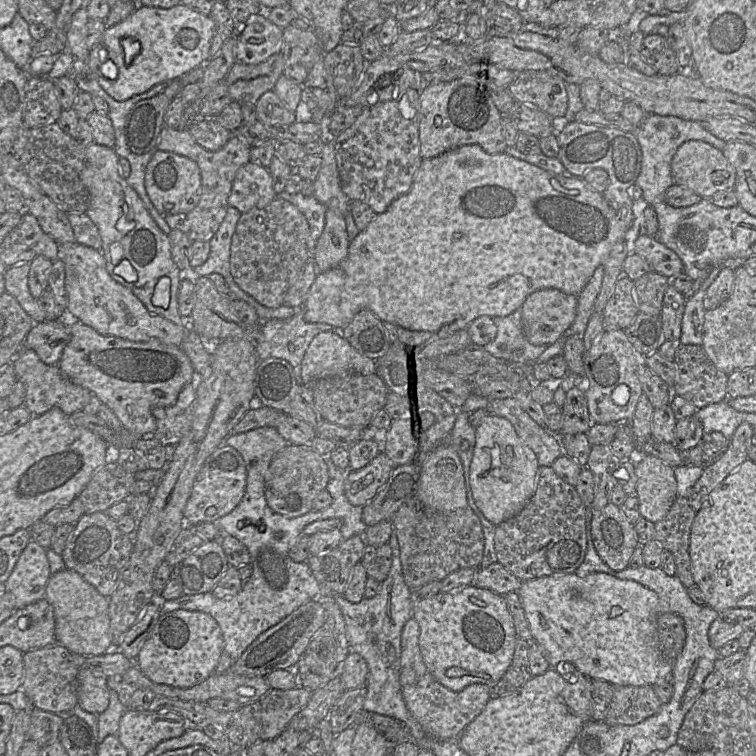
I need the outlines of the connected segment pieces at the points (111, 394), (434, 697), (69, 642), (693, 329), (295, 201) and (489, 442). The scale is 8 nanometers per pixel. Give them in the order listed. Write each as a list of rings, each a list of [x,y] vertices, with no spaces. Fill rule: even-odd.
[[[62,317],[61,320],[69,325],[71,339],[58,367],[74,384],[95,394],[135,436],[152,435],[156,430],[153,408],[173,406],[182,388],[196,380],[195,370],[179,346],[166,345],[158,339],[135,342],[104,336],[73,317]]]
[[[412,617],[405,623],[401,633],[400,685],[403,699],[426,734],[436,740],[458,739],[490,700],[490,687],[476,683],[454,692],[441,685],[422,661],[418,644],[419,632],[419,625]]]
[[[65,568],[52,574],[46,587],[45,599],[54,612],[56,641],[71,653],[96,656],[113,648],[109,598],[101,595],[79,573]]]
[[[722,268],[712,270],[697,292],[689,299],[686,299],[680,337],[680,342],[683,345],[702,345],[704,316],[706,312],[703,299],[708,287],[713,283]]]
[[[285,191],[276,194],[276,199],[284,199],[296,206],[306,217],[310,226],[312,238],[317,241],[325,226],[325,214],[327,207],[319,202],[313,195],[304,196],[298,192],[289,194]]]
[[[495,414],[486,415],[476,428],[470,464],[470,483],[477,507],[494,526],[517,515],[534,495],[539,463],[535,453],[517,436],[512,423]]]

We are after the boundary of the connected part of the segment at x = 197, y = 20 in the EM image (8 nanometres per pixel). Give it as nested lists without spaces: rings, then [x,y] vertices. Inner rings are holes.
[[[182,4],[167,9],[138,5],[126,19],[106,27],[102,44],[108,50],[110,60],[115,63],[117,76],[114,80],[99,76],[96,81],[119,102],[142,94],[157,84],[171,82],[196,67],[206,66],[214,32],[215,24],[209,15]],[[125,37],[140,43],[140,52],[129,65],[125,64],[121,47],[121,39]]]

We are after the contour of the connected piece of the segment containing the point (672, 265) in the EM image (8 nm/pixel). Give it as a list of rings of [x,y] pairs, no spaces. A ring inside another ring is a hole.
[[[640,235],[634,242],[633,252],[645,259],[653,271],[669,279],[683,273],[679,256],[655,237]]]

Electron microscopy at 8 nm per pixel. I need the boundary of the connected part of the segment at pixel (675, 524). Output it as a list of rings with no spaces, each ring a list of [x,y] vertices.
[[[678,496],[666,516],[655,523],[655,539],[673,555],[677,576],[687,589],[695,585],[689,545],[696,513],[687,498]]]

